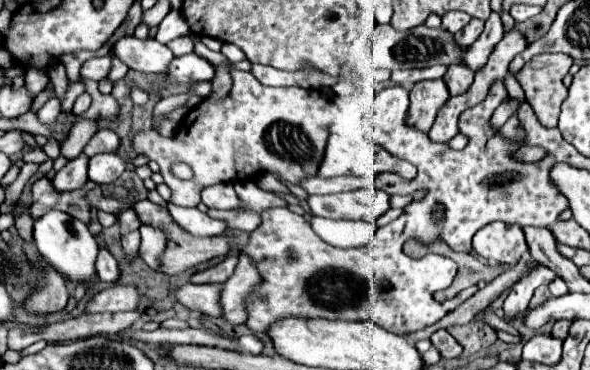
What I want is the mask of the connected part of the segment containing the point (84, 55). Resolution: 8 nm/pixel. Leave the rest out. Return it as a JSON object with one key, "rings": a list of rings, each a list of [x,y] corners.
{"rings":[[[108,39],[107,43],[105,43],[105,45],[97,51],[78,51],[63,56],[61,61],[66,68],[68,84],[71,85],[78,81],[80,77],[79,69],[85,61],[93,57],[102,57],[110,54],[110,45],[111,40]]]}

